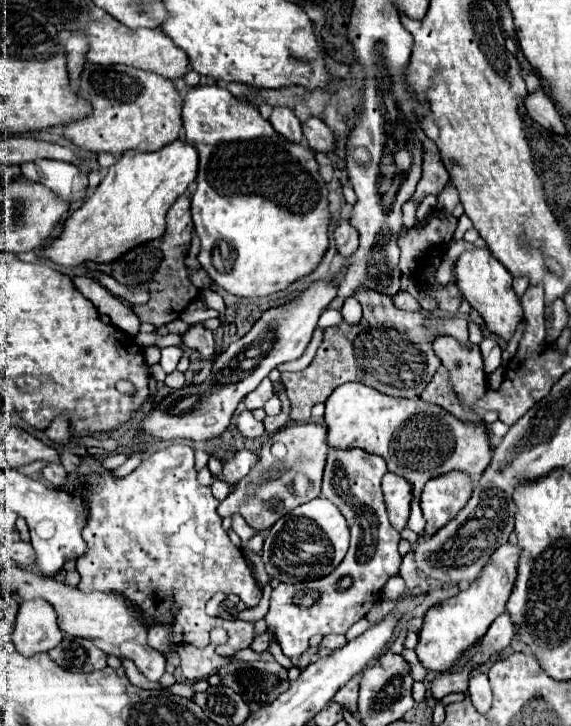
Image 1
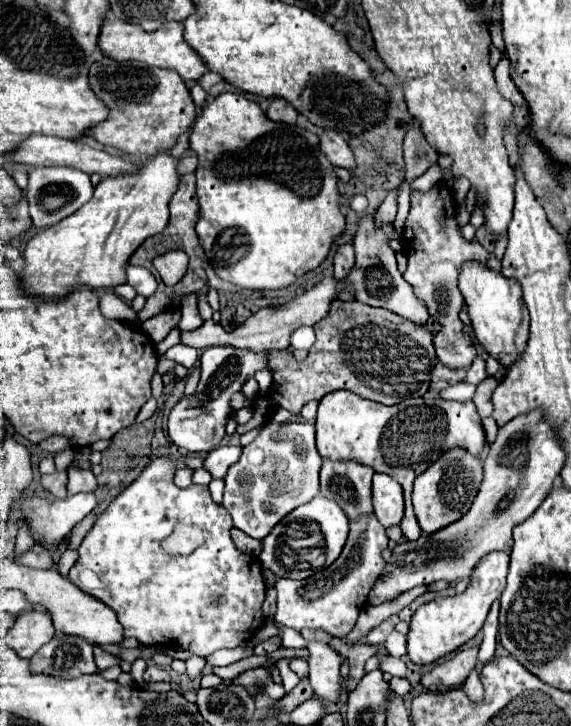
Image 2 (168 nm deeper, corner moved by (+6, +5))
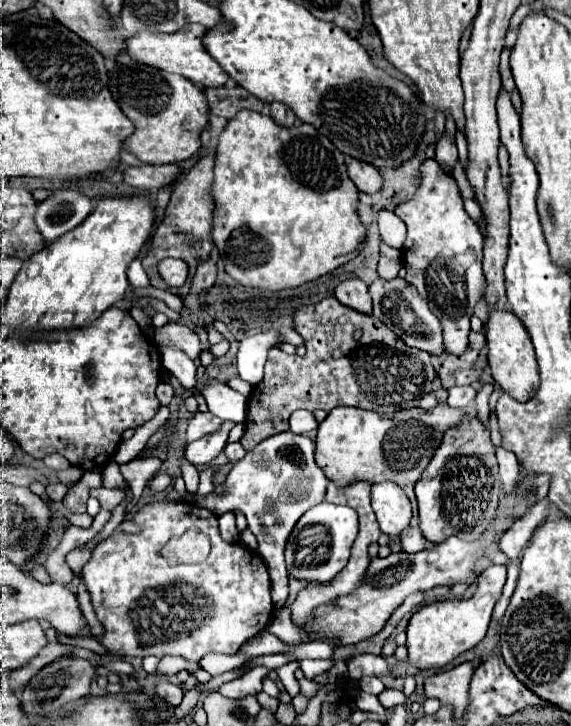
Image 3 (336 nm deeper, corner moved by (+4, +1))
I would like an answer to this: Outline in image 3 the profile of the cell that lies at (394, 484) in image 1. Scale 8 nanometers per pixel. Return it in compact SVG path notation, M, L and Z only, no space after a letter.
M375 483L371 489L371 505L381 531L389 537L399 535L411 521L411 503L397 483Z

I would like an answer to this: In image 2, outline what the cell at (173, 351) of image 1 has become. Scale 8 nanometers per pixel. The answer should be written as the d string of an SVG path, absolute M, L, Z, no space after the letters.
M181 343L175 345L175 347L171 347L171 349L165 353L165 357L173 359L175 363L183 365L185 369L193 369L193 367L197 365L197 361L199 361L199 353L197 353L197 349L187 347L187 345L181 345Z

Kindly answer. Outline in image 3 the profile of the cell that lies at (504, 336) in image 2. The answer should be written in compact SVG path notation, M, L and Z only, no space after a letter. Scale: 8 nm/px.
M489 311L485 319L485 337L487 337L487 357L489 357L489 367L493 373L493 379L509 393L513 399L531 399L533 391L537 387L537 361L535 361L535 351L531 337L523 325L523 321L511 313L511 311Z

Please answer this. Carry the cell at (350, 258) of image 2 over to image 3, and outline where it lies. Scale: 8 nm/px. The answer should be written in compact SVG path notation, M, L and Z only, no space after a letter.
M349 277L349 279L341 281L335 287L335 297L343 305L347 305L355 311L371 313L371 299L369 299L369 293L367 293L367 285L363 283L361 277Z

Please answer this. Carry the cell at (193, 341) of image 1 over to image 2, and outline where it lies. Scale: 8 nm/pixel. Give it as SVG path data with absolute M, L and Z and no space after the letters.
M197 293L185 295L183 303L181 303L181 321L179 321L179 329L181 331L191 331L197 329L201 325L201 317L197 311Z

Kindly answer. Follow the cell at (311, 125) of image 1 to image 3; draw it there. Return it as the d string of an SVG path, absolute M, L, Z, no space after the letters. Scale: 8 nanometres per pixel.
M347 157L347 171L349 171L349 179L357 185L359 191L377 193L381 189L381 175L373 165Z

